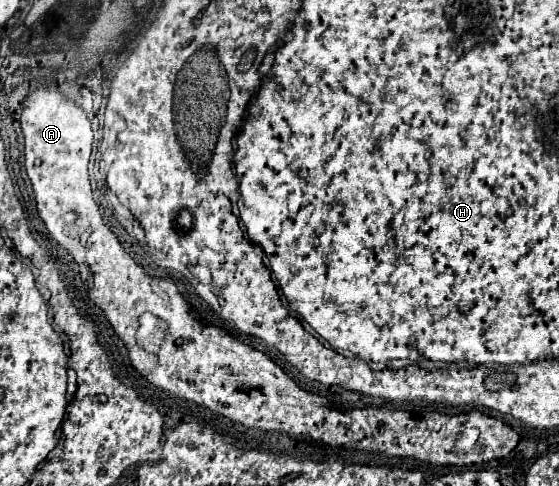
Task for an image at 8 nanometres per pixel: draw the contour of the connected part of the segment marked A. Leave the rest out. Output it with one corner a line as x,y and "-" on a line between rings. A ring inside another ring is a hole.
38,87
28,93
22,115
20,115
20,123
22,123
22,133
26,139
26,171
34,187
36,205
38,205
38,213
42,221
46,223
54,241
62,245
74,257
76,265
80,267
80,277
90,299
94,301
94,305
102,309
114,333
124,341
132,367
156,389
170,393
178,399
208,407
210,411
216,411
244,427
286,433
296,441
324,443
332,447
358,447
366,451
378,451
384,455
426,461
432,465
476,465
476,463
500,459
516,447
518,433
510,429
508,425
504,425
502,421
482,415
480,411
466,413
466,415
424,413
420,415
420,421
418,421
415,417
417,414
413,415
412,412
406,410
392,410
386,407
363,409
334,407
328,405
320,395
300,389
268,355
232,339
224,329
204,324
196,319
196,313
182,299
182,295
178,293
172,281
150,277
128,253
124,253
118,237
104,225
104,219
92,197
92,187
90,187
90,177
88,177
92,127
80,107
64,99
64,95
52,87
-
466,427
476,427
480,431
480,439
478,439
476,449
458,457
454,455
454,439

